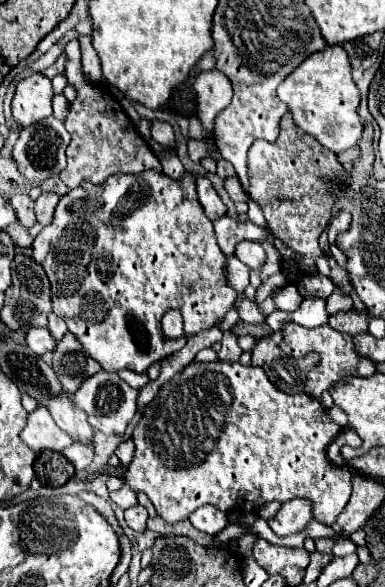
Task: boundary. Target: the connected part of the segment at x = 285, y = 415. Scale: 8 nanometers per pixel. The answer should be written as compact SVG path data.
M214 361L214 363L190 363L188 367L184 367L178 375L174 375L170 381L166 381L160 387L160 393L154 397L154 401L150 401L144 409L142 419L138 421L136 429L134 429L134 443L136 443L136 453L132 463L128 465L126 471L126 485L130 489L138 489L144 491L148 495L148 499L152 501L158 517L162 517L166 523L178 523L182 519L188 519L188 515L192 511L196 511L202 505L214 505L222 511L232 511L232 509L244 509L244 511L256 511L258 507L262 507L264 503L270 501L290 501L294 497L300 499L308 499L312 501L312 513L314 519L322 525L332 525L336 521L336 517L342 513L342 509L346 507L346 501L350 499L350 491L352 491L352 475L350 469L346 467L336 467L330 463L328 455L326 455L326 447L330 445L330 441L338 435L342 427L338 423L334 423L328 415L328 409L320 403L320 399L314 399L306 393L300 395L288 395L278 391L268 377L264 375L262 369L258 367L244 367L240 363L230 363L230 361Z

